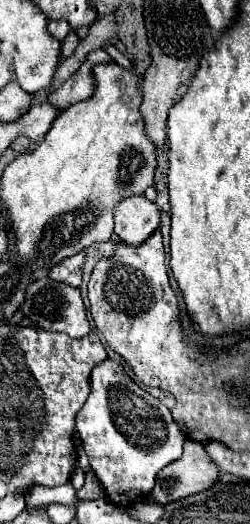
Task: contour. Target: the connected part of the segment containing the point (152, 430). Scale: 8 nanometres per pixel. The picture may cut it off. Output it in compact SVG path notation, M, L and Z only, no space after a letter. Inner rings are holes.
M103 360L97 364L91 372L91 394L83 408L77 414L77 430L81 434L83 450L89 456L89 464L97 476L97 480L103 484L109 500L113 504L125 506L133 504L133 500L147 496L151 488L155 486L155 476L161 468L181 458L181 444L185 436L181 436L181 430L171 418L171 412L167 406L163 406L157 398L153 398L149 392L145 392L139 384L133 382L133 378L125 372L123 364L117 360Z

